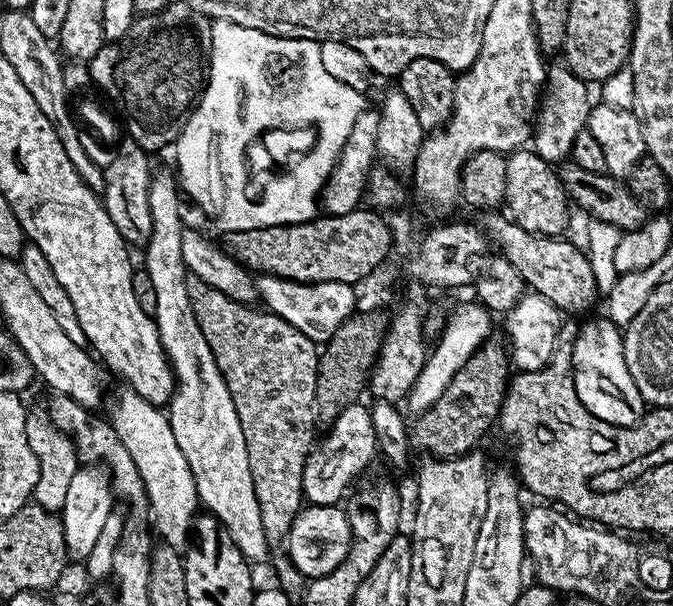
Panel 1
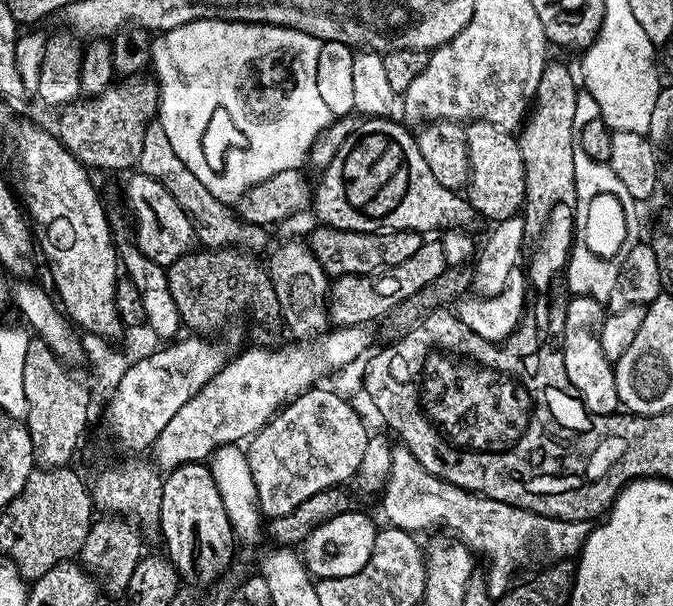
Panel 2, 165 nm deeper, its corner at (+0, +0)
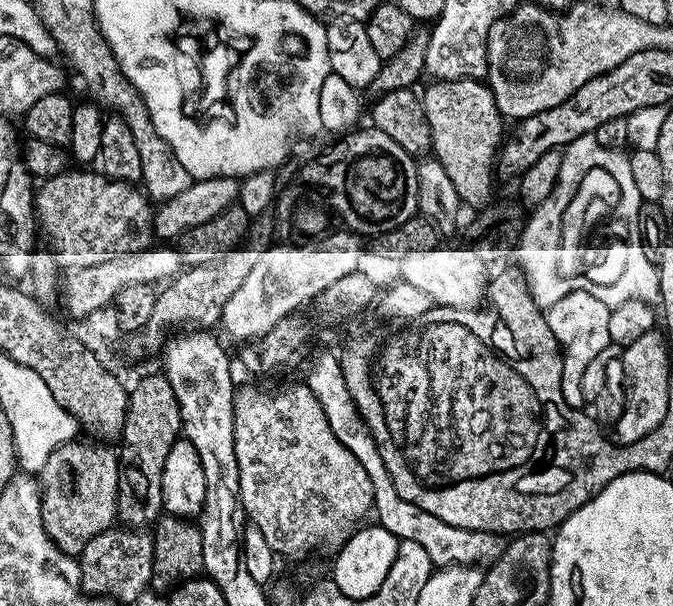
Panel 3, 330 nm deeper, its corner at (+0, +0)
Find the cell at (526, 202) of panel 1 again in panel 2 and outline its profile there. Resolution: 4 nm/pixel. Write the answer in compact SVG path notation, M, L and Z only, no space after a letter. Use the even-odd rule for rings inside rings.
M472 120L463 133L464 142L468 146L468 183L466 199L473 205L481 217L491 222L499 222L517 215L521 211L520 203L525 203L525 185L522 154L519 150L519 139L511 131L497 128L485 120Z

